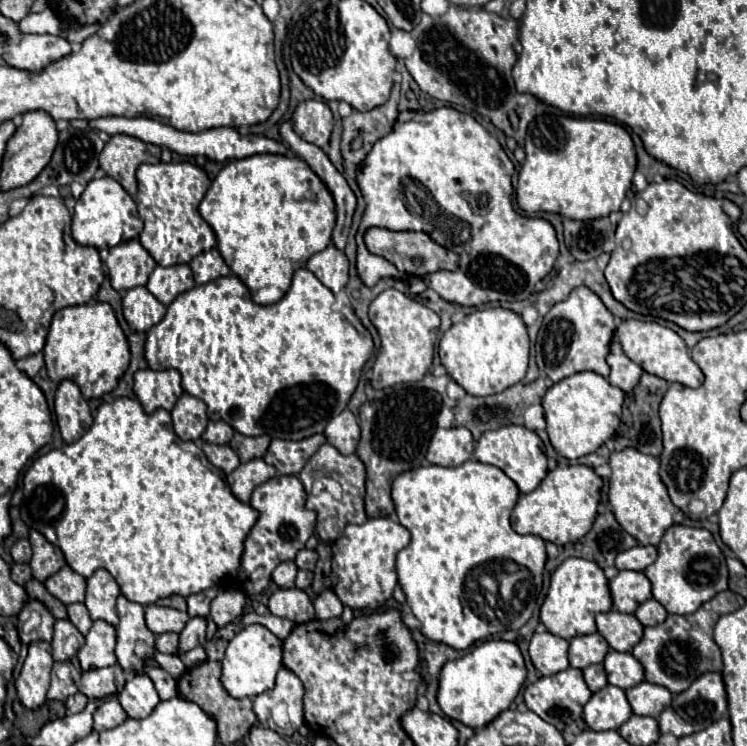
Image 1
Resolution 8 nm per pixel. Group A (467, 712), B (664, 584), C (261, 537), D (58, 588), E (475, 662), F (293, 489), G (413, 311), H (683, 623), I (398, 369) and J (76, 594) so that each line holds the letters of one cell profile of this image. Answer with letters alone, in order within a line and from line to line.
A E
B
C F
D J
G I
H

